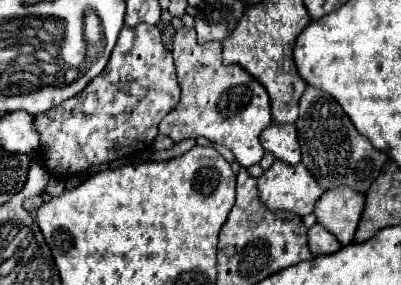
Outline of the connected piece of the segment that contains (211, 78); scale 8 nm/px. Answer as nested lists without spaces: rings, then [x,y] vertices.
[[[180,27],[174,33],[172,55],[182,97],[180,103],[162,119],[160,133],[168,135],[176,143],[188,137],[206,137],[210,143],[228,147],[242,167],[260,163],[264,149],[258,137],[268,125],[272,125],[270,97],[262,83],[240,65],[226,67],[222,63],[222,45],[218,41],[204,45],[196,43],[196,33],[188,27]]]

